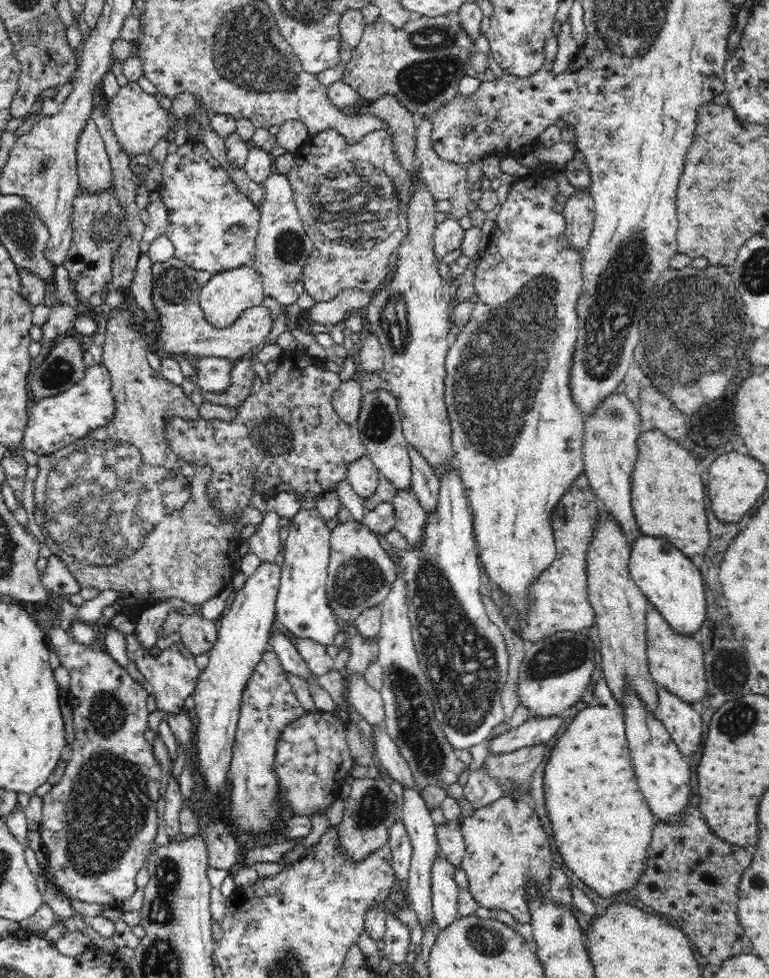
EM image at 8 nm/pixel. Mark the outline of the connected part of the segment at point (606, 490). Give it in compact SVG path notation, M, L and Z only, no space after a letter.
M614 390L605 396L594 412L586 417L583 430L583 461L585 475L590 481L595 495L604 511L611 511L623 529L624 534L630 534L632 538L643 534L637 528L636 520L633 520L632 508L629 496L629 488L632 481L633 463L636 462L636 440L641 434L641 419L635 405L624 393Z

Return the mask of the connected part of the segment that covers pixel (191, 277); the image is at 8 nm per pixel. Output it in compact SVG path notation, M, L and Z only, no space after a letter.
M176 256L164 262L153 263L153 279L155 283L154 309L158 313L159 331L156 331L158 350L170 355L190 354L194 356L216 357L226 359L242 359L253 348L264 344L272 332L274 320L270 318L270 310L263 305L248 308L228 327L214 327L206 320L199 306L199 284L195 281L195 269L177 260Z

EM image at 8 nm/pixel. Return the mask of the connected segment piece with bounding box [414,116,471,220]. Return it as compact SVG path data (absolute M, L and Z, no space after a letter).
M430 117L418 119L417 128L415 130L415 147L414 154L418 158L419 177L423 179L426 190L437 200L449 200L451 202L450 213L454 219L460 220L463 216L469 215L468 205L471 203L469 184L467 181L467 167L462 164L457 164L444 158L440 158L439 154L433 148L432 122Z

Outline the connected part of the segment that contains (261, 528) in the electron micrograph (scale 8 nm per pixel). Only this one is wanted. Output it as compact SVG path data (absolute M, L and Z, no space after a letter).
M270 509L263 514L262 522L257 526L256 532L247 538L249 550L261 561L274 562L276 555L281 551L280 516Z

